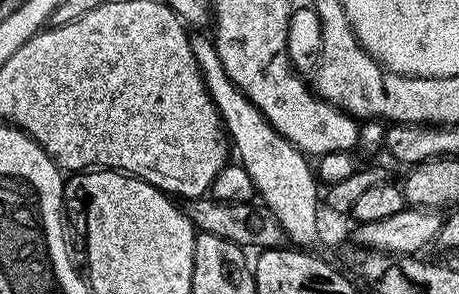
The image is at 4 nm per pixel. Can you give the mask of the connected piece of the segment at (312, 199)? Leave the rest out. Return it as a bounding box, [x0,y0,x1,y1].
[189,32,321,246]

